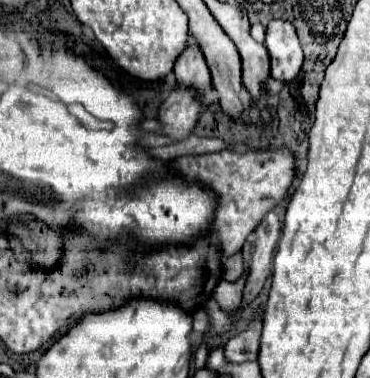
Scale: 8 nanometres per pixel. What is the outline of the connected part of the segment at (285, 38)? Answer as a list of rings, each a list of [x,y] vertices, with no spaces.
[[[270,21],[266,27],[266,47],[270,53],[270,75],[282,83],[290,83],[298,77],[304,55],[290,21]]]

